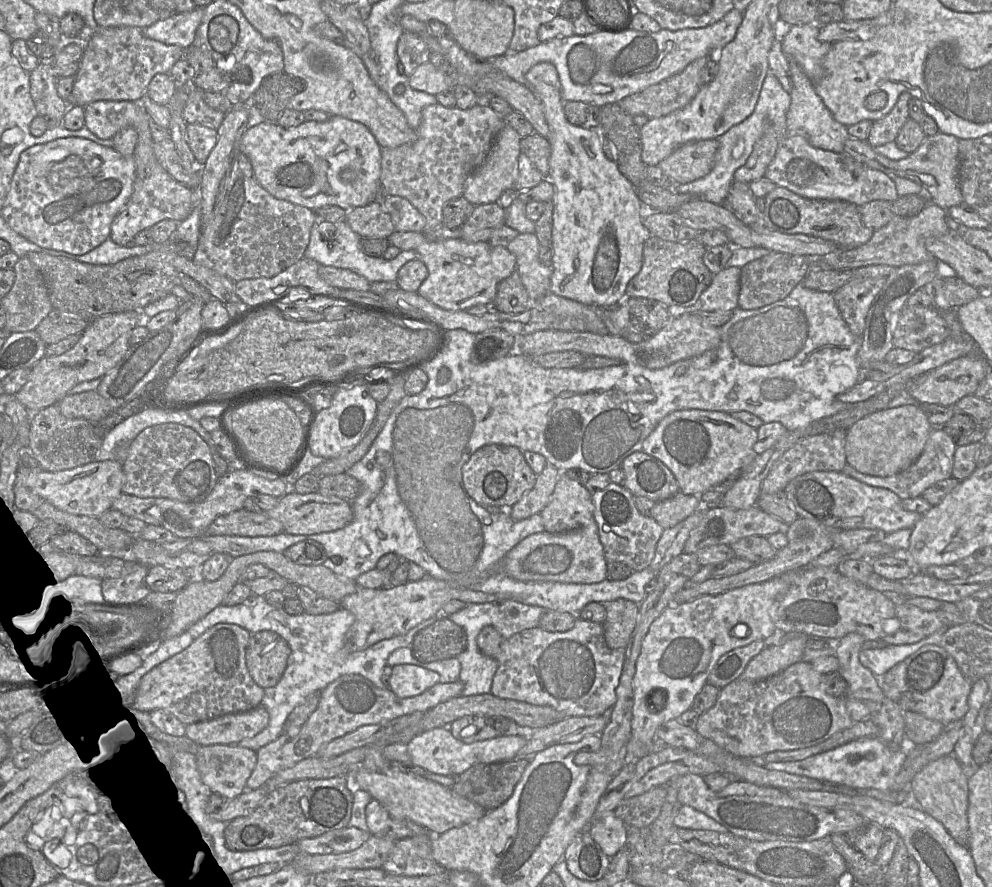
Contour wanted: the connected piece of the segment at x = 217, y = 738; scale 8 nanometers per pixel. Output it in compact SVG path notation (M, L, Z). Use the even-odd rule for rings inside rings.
M260 705L245 712L185 725L185 735L200 746L232 744L256 736L266 728L269 719L268 711Z

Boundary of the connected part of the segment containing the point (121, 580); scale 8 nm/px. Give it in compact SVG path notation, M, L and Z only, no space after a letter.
M125 562L122 574L117 578L102 579L101 590L104 601L111 604L130 604L143 600L151 591L144 584L148 567L135 562Z

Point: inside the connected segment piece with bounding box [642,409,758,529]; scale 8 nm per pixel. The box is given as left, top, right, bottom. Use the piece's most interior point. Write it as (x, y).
(705, 450)

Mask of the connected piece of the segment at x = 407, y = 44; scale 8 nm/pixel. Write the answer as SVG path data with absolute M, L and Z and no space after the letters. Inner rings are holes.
M404 31L399 37L396 48L398 72L410 78L416 68L429 62L430 52L425 41L416 33Z

